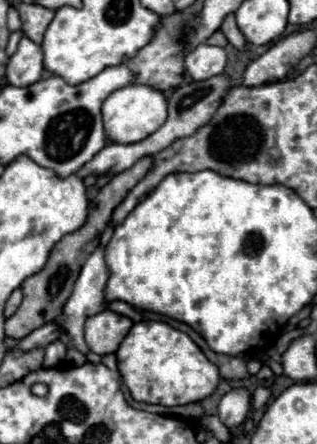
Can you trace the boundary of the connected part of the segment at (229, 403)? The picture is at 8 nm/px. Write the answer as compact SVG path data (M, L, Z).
M245 387L231 389L229 393L223 395L219 403L219 419L227 427L237 427L245 421L249 407L251 407L251 393Z

